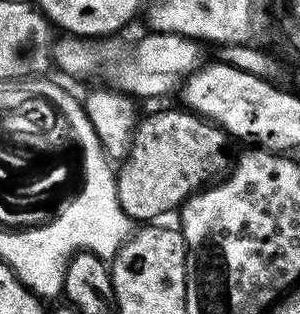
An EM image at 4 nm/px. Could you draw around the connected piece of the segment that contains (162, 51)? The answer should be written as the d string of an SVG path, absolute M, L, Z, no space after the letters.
M149 32L138 44L120 40L117 34L108 38L82 38L65 34L54 43L51 60L69 76L106 76L114 89L130 97L147 96L155 98L178 87L180 80L191 75L200 67L200 45L186 36L168 32Z

